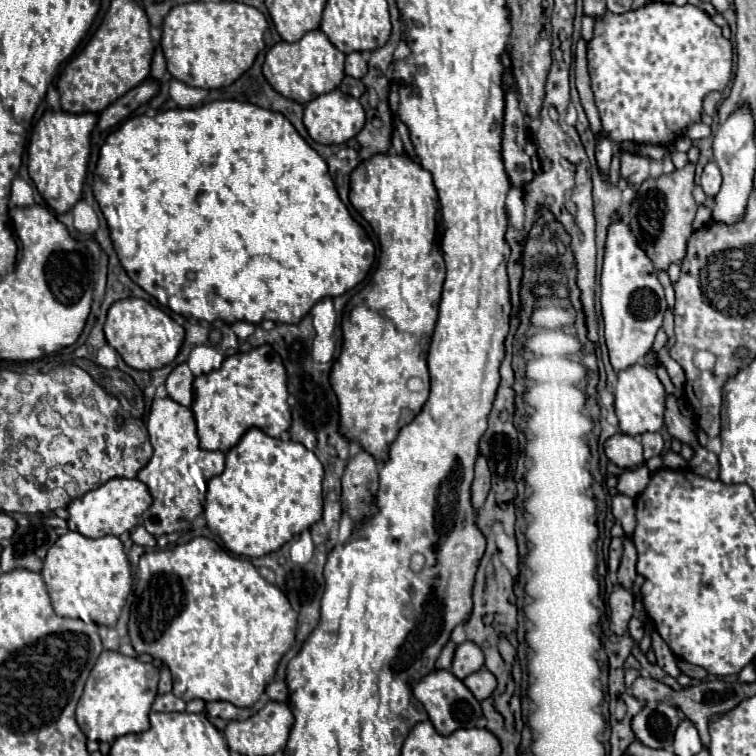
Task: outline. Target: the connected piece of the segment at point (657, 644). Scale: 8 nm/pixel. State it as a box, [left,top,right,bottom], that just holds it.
[651,630,681,678]

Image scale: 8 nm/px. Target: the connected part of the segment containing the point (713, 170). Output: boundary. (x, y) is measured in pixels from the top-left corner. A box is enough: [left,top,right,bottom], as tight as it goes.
[700,162,722,196]

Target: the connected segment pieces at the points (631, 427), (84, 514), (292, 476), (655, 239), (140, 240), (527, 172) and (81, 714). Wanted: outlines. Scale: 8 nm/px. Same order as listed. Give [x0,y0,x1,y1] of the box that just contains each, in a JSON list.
[[614,364,664,436],[68,478,152,538],[204,428,322,558],[630,162,696,270],[92,100,376,324],[502,82,534,188],[76,650,160,744]]

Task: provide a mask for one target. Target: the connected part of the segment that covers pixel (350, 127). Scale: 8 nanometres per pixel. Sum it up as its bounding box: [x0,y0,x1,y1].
[304,88,364,144]

